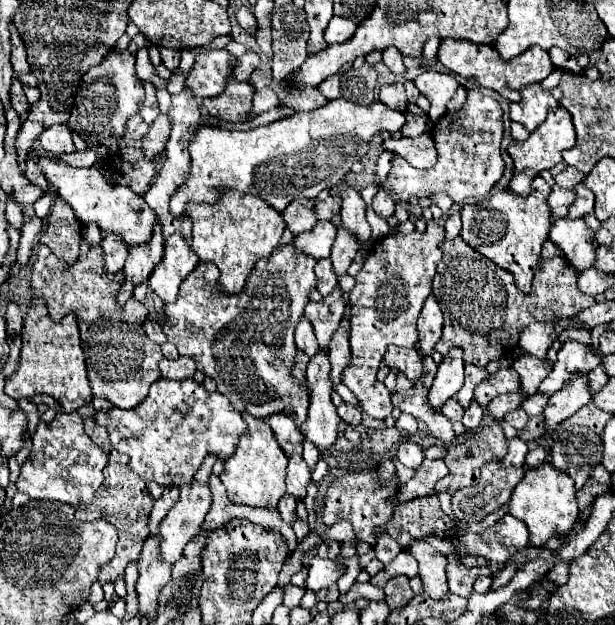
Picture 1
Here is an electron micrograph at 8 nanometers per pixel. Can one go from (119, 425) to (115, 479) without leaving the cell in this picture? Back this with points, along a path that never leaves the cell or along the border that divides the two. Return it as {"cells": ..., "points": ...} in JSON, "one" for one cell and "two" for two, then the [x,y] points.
{"cells":"two","points":[[107,430],[109,432],[111,445],[118,452],[127,454],[130,457],[130,468],[136,474],[138,474],[140,478],[143,478],[147,483]]}

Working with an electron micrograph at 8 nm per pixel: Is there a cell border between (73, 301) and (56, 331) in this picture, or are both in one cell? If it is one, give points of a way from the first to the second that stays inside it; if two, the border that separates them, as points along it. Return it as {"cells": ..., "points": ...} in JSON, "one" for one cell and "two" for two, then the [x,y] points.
{"cells":"two","points":[[31,293],[41,292],[48,306],[48,314],[55,322],[59,322],[70,313],[76,315],[93,397]]}

